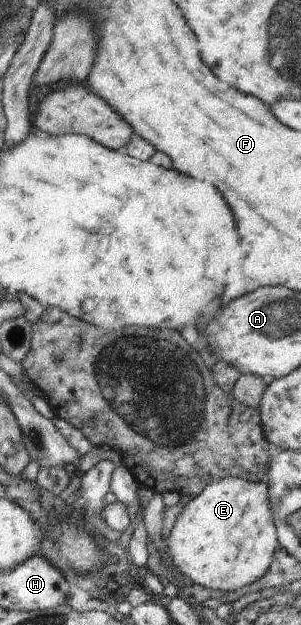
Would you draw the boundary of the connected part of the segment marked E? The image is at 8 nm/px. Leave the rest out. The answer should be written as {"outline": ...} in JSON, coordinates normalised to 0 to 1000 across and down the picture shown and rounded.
{"outline":[[[744,763],[694,773],[591,824],[561,861],[571,898],[641,933],[731,947],[777,947],[877,923],[910,883],[930,877],[910,840],[890,778],[880,771],[837,773],[781,763]]]}

